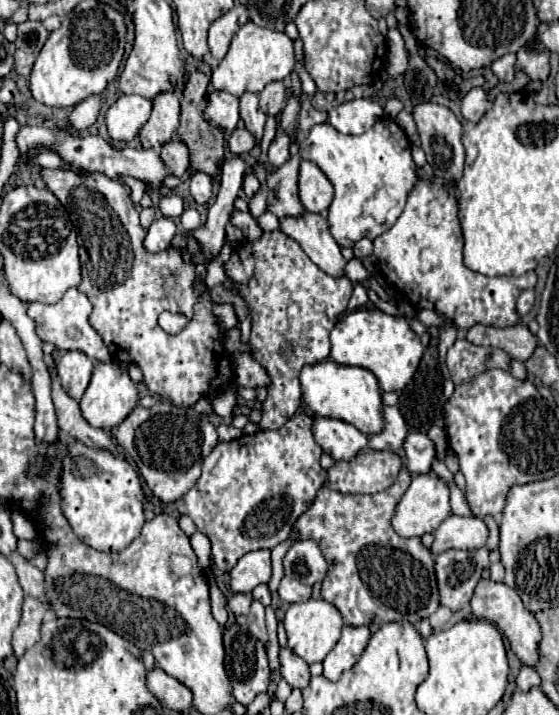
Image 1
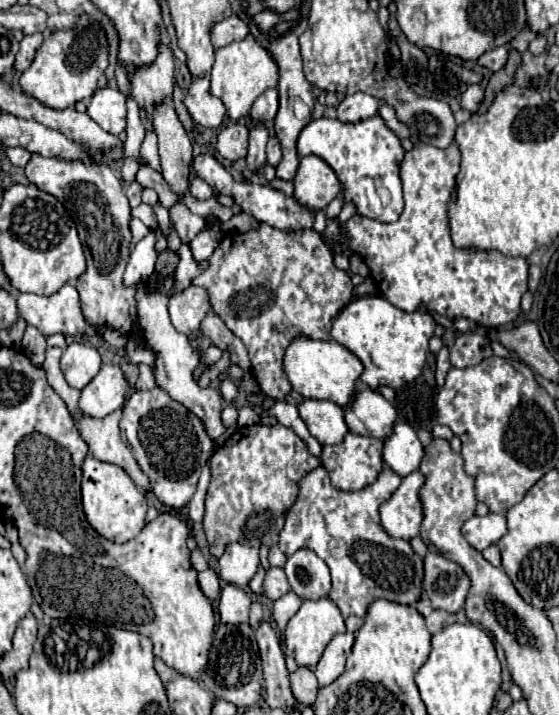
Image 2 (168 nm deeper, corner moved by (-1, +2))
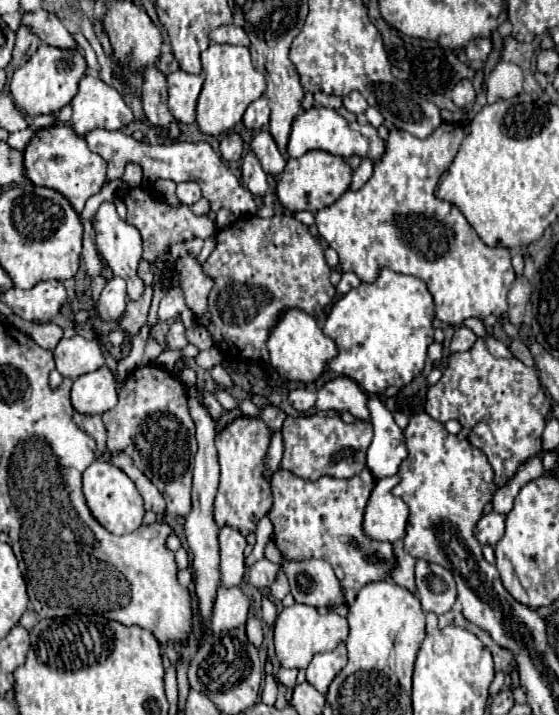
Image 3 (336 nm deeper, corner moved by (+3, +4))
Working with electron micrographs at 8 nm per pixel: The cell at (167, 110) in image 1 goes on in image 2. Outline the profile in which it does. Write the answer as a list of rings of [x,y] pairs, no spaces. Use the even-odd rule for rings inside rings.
[[[160,43],[158,59],[150,67],[136,69],[132,79],[132,95],[140,109],[154,109],[156,105],[172,99],[174,87],[174,55]]]

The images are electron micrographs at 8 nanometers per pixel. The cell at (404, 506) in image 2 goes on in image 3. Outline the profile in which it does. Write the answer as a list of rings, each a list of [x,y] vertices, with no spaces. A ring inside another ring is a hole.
[[[398,475],[384,477],[376,481],[376,487],[364,509],[364,533],[374,541],[394,543],[404,537],[408,507],[400,497],[394,497],[390,491],[400,481]]]

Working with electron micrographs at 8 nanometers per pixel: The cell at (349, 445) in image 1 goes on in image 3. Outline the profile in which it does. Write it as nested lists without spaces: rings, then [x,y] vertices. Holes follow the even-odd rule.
[[[298,387],[288,391],[288,401],[294,405],[294,409],[298,411],[308,411],[312,409],[312,405],[316,403],[316,393],[312,389],[306,387]]]

